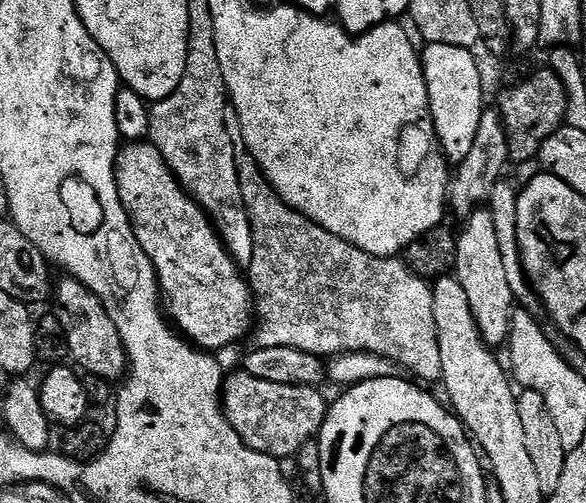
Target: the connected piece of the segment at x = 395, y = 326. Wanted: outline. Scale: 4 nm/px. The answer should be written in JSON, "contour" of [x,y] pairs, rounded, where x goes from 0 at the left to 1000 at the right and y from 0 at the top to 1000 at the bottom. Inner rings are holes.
{"contour":[[[437,338],[432,350],[418,348],[415,352],[410,376],[416,396],[416,419],[423,423],[423,447],[430,453],[430,519],[420,531],[420,555],[430,575],[433,590],[433,668],[437,660],[435,690],[459,692],[461,688],[481,688],[483,692],[500,692],[527,700],[548,712],[565,712],[568,708],[585,708],[589,700],[630,700],[640,708],[650,708],[659,716],[669,718],[677,734],[689,732],[712,757],[724,755],[749,757],[754,750],[754,696],[747,696],[747,656],[741,640],[741,592],[737,590],[737,573],[732,559],[722,557],[717,549],[708,549],[696,535],[688,515],[671,513],[667,509],[640,509],[625,505],[625,497],[611,497],[597,481],[577,473],[577,465],[563,465],[549,449],[543,449],[534,437],[524,437],[514,421],[503,421],[486,398],[480,398],[478,388],[466,378],[464,368],[457,364],[451,344]]]}

